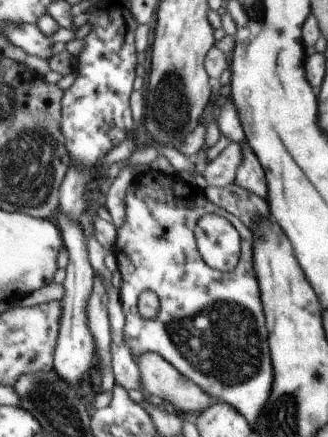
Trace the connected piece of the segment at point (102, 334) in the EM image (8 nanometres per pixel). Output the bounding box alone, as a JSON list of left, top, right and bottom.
[85,278,114,391]

